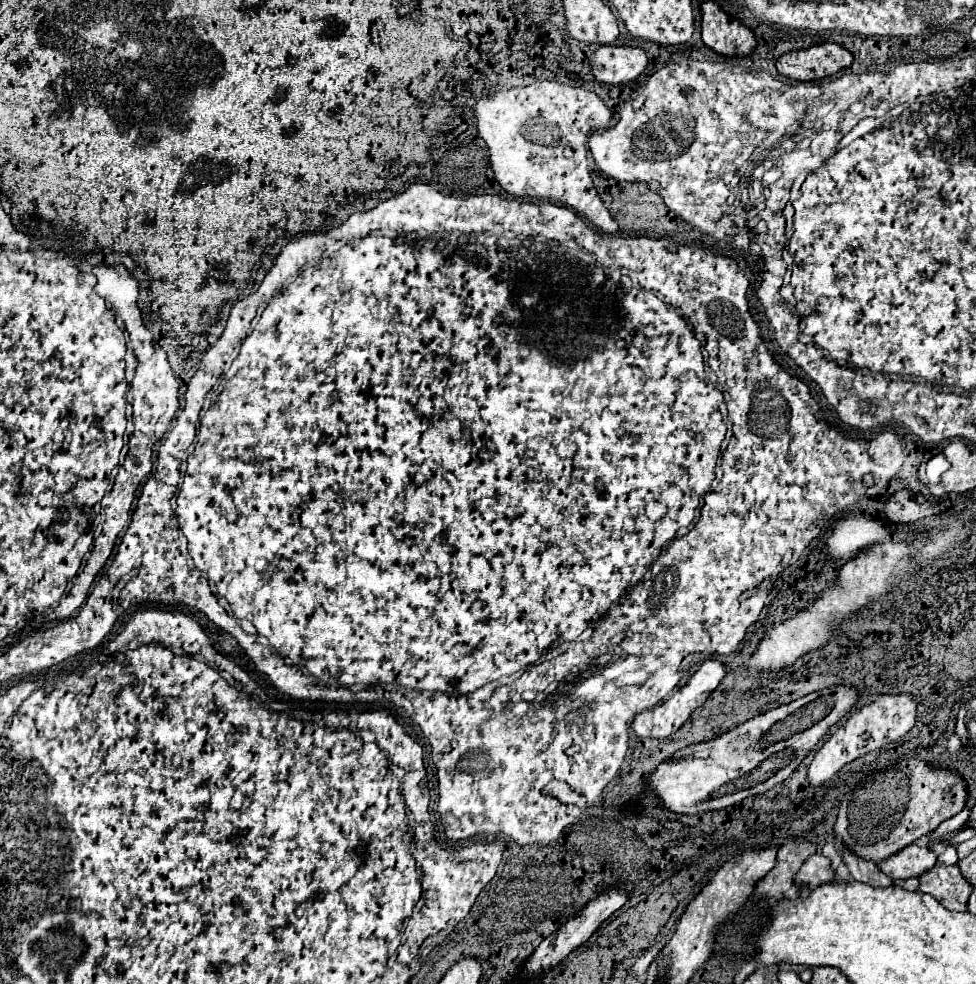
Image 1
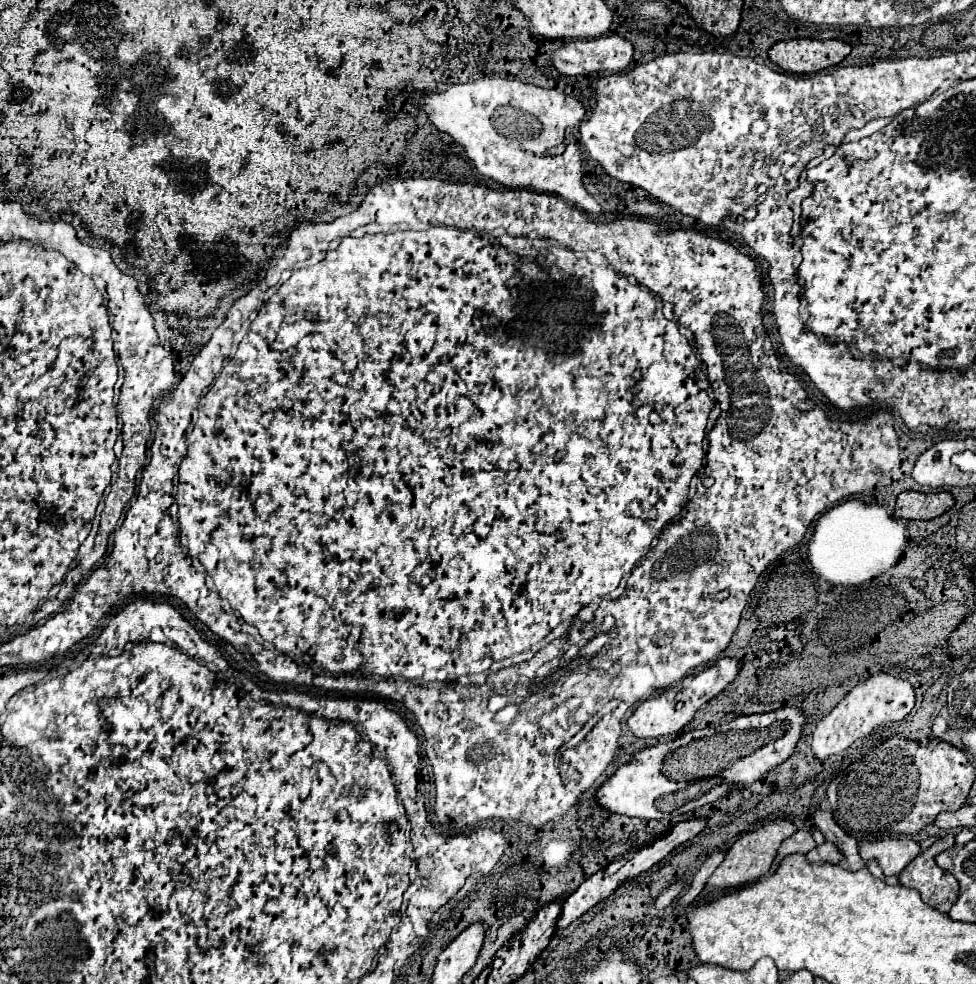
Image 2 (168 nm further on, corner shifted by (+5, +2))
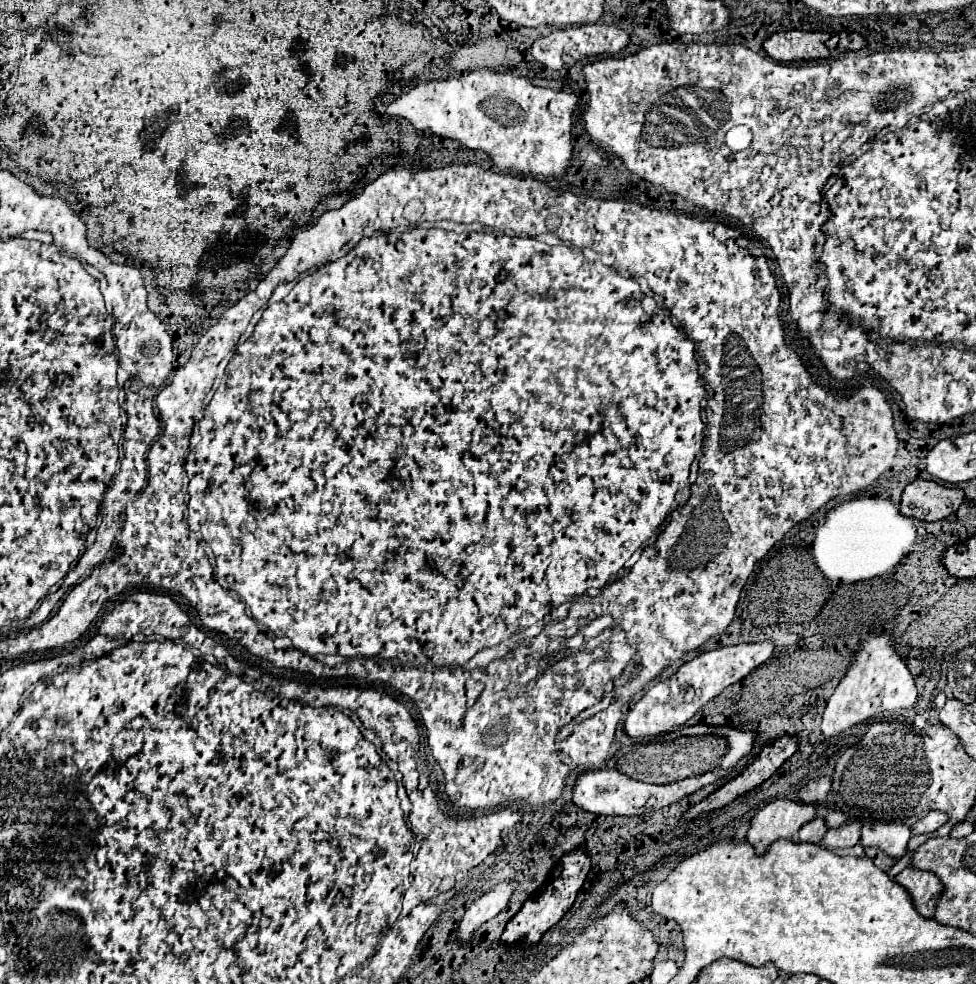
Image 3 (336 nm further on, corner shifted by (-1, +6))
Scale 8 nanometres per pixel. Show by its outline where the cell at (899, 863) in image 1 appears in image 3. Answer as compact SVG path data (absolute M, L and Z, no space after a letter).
M865 824L861 828L859 844L863 848L879 848L893 860L901 860L907 854L907 842L911 830L905 824Z

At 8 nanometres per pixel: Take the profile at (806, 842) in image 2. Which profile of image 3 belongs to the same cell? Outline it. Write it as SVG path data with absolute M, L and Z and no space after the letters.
M815 818L815 820L807 822L807 826L803 826L797 836L799 836L799 842L813 842L813 844L817 844L825 836L825 832L827 832L825 820L823 818Z

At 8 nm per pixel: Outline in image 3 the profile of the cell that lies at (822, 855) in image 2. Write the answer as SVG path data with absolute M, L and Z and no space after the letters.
M847 822L839 828L831 828L825 838L821 840L821 846L827 850L843 850L843 848L851 848L859 842L861 836L861 824L859 822Z

